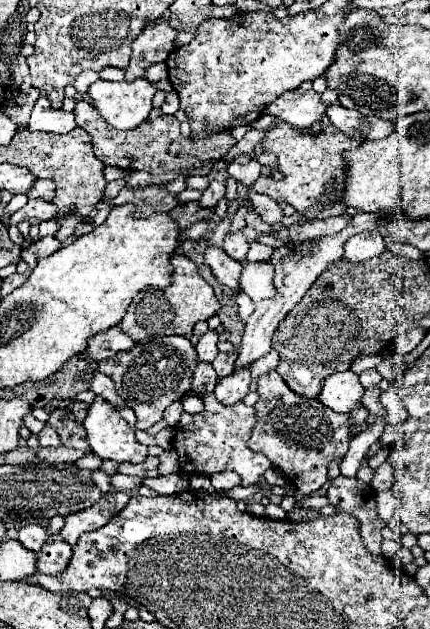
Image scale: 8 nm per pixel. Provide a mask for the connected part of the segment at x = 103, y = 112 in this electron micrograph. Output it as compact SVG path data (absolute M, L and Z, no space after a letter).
M136 78L132 82L106 82L106 80L96 80L94 84L90 84L88 88L88 96L94 102L96 110L100 112L100 116L104 116L104 120L110 122L110 126L114 126L116 130L132 130L136 126L140 126L144 120L148 120L148 114L152 110L152 96L156 94L156 88L170 92L170 82L168 80L160 80L158 84L152 84L144 78Z

